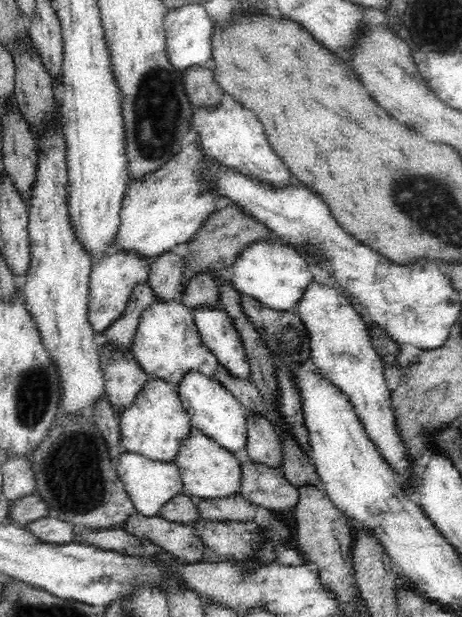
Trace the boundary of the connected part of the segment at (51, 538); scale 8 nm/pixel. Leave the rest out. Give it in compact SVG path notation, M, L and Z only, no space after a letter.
M43 516L27 524L25 530L40 541L58 545L77 541L77 528L71 522L54 516Z

